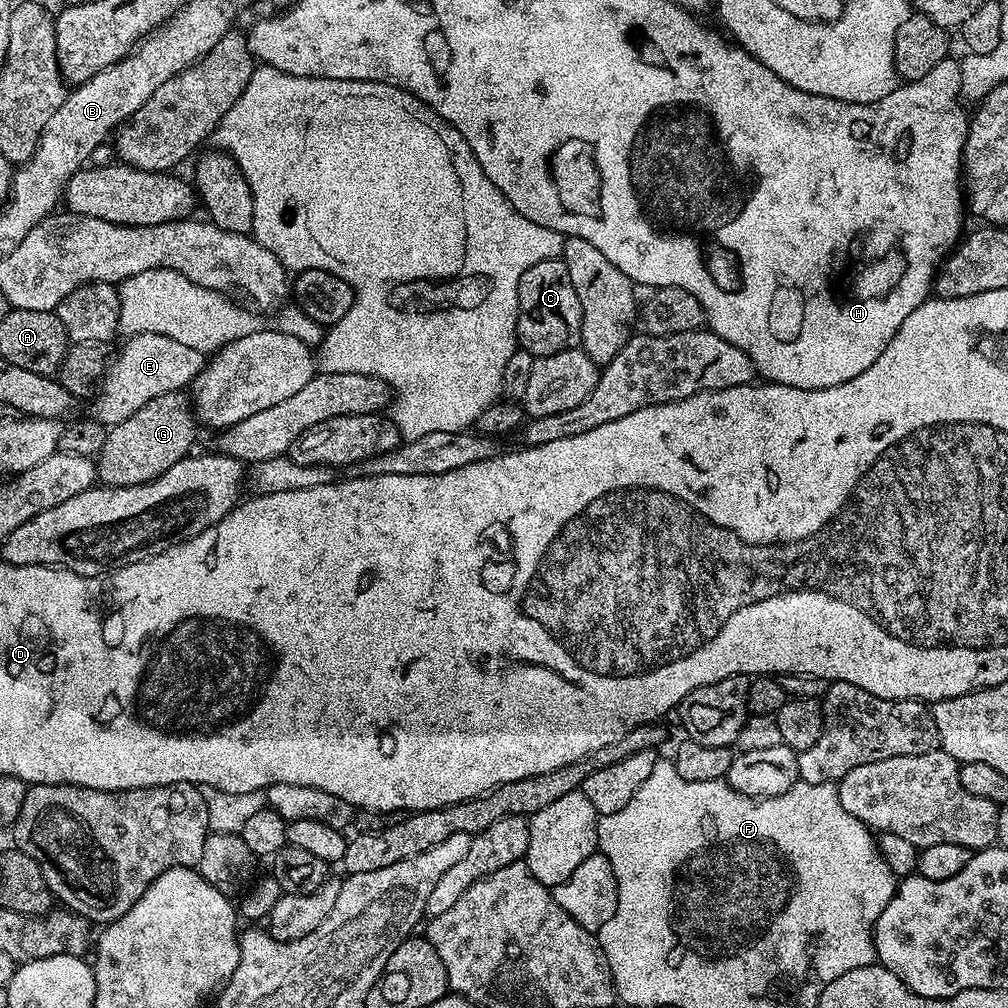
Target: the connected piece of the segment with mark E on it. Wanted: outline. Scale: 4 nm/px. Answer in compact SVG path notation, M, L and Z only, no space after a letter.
M164 334L129 336L123 342L120 353L111 357L108 371L91 401L91 415L105 426L126 422L134 410L142 410L146 402L154 402L154 398L162 398L162 394L187 389L206 363L205 353L174 342L174 338Z

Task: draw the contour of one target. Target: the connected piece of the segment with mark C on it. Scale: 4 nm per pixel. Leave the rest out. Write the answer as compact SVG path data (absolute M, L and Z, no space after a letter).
M563 259L530 266L516 285L516 339L519 347L534 357L549 356L577 347L581 334L582 302L578 302L578 290L574 290L574 282L570 282L570 270L566 270Z

